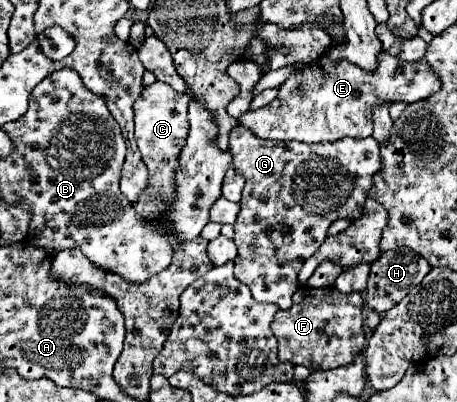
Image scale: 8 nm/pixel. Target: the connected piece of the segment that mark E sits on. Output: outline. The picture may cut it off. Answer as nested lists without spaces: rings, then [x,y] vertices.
[[[385,51],[377,55],[377,69],[373,73],[349,63],[347,59],[331,61],[321,53],[313,63],[293,69],[287,81],[281,83],[277,97],[255,111],[239,117],[239,123],[251,129],[261,139],[285,139],[301,143],[339,141],[343,137],[369,137],[373,133],[373,109],[383,103],[415,103],[427,99],[441,89],[439,77],[427,67],[425,59],[407,63]]]

